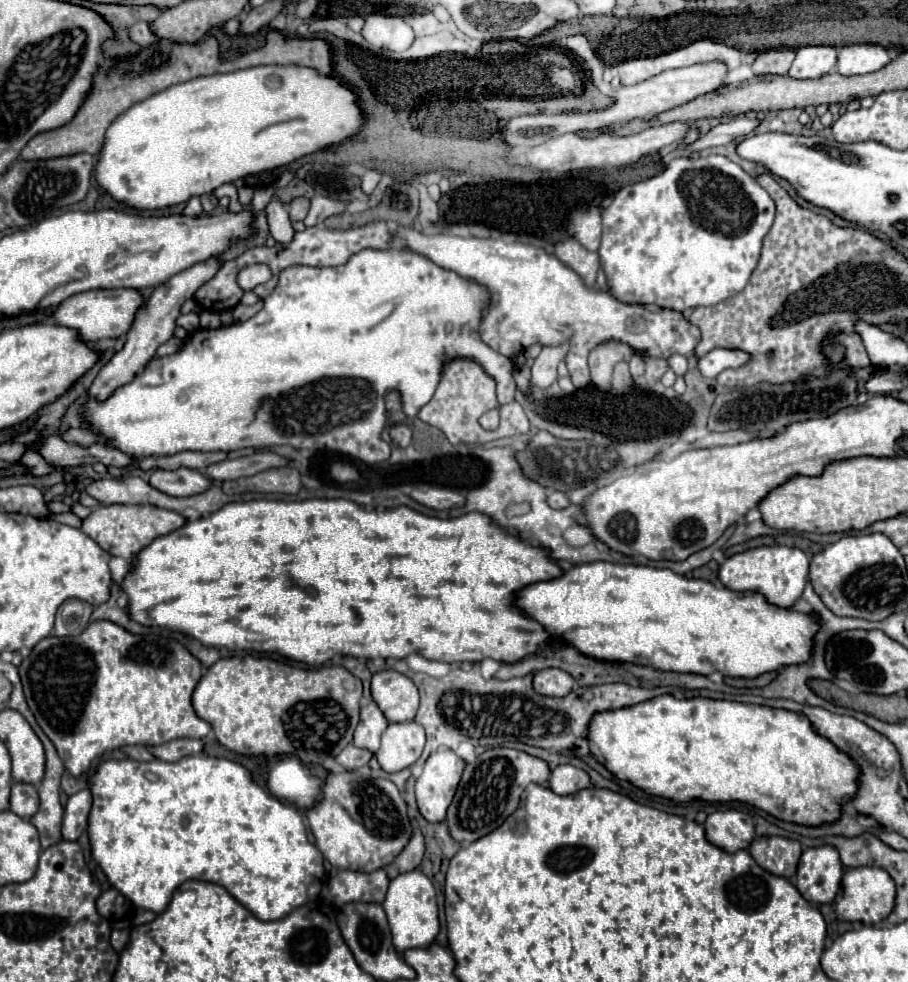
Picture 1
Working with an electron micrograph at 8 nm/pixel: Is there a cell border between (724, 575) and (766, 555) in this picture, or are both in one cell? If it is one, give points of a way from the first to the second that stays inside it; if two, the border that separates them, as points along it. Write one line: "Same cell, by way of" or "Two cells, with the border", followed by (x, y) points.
Same cell, by way of (728, 564), (764, 551)

